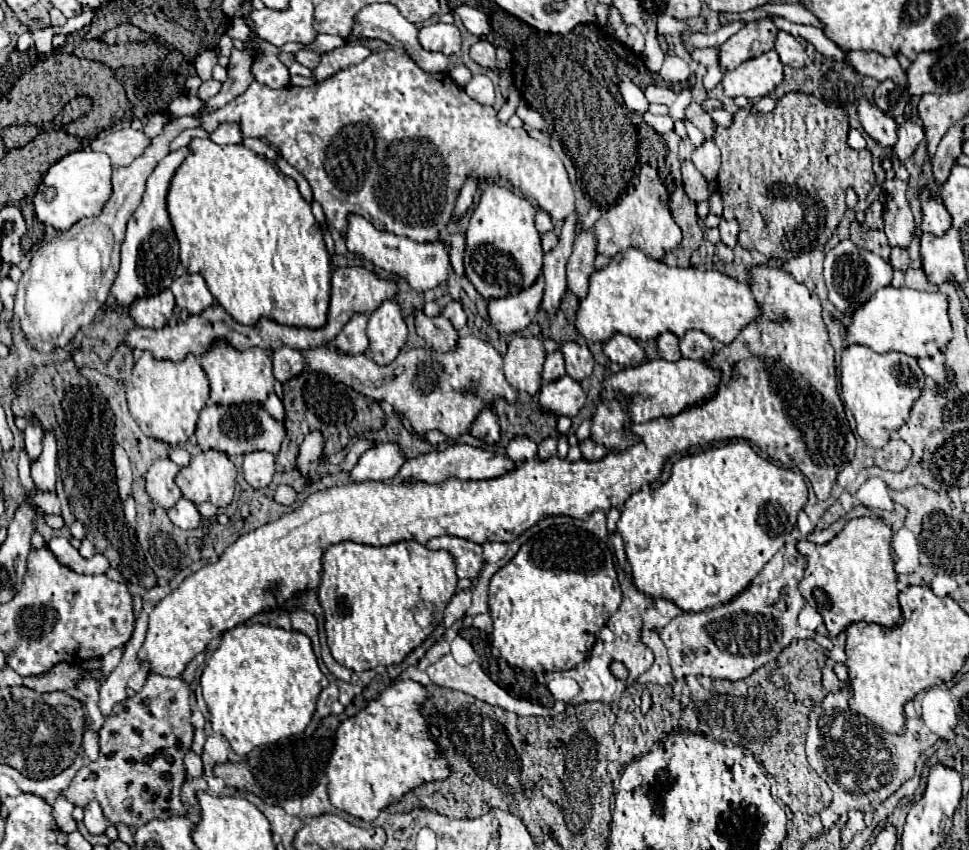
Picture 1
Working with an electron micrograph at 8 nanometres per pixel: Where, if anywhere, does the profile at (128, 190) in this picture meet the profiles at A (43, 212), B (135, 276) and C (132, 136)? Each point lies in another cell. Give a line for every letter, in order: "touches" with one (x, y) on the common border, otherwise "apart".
A: touches (100, 212)
B: touches (129, 219)
C: touches (135, 157)

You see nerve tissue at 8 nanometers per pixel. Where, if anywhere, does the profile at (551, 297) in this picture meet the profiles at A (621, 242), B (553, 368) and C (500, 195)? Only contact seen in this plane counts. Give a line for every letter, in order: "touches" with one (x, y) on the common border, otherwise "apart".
A: apart
B: apart
C: touches (542, 264)

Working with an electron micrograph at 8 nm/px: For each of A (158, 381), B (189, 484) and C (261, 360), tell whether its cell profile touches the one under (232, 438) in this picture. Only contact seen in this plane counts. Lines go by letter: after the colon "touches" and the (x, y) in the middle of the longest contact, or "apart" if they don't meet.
A: touches (197, 420)
B: touches (214, 449)
C: touches (234, 404)

